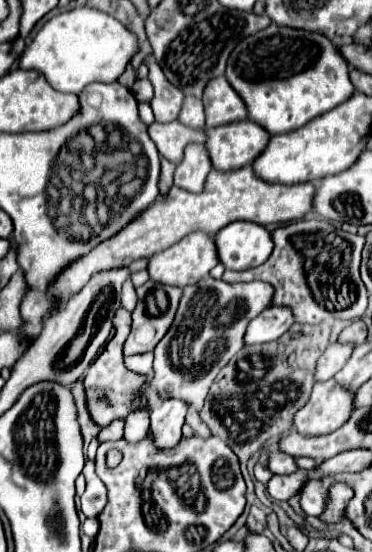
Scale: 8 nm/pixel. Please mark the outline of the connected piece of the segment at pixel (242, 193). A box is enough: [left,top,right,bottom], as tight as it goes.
[51,166,315,304]

